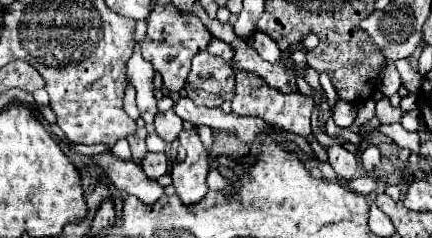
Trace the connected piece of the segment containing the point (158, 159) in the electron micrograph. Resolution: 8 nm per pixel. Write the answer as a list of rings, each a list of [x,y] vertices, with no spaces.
[[[147,152],[143,162],[141,162],[141,168],[145,170],[145,174],[153,180],[157,180],[159,176],[167,174],[167,156],[161,152],[161,154],[155,154],[155,152]]]

